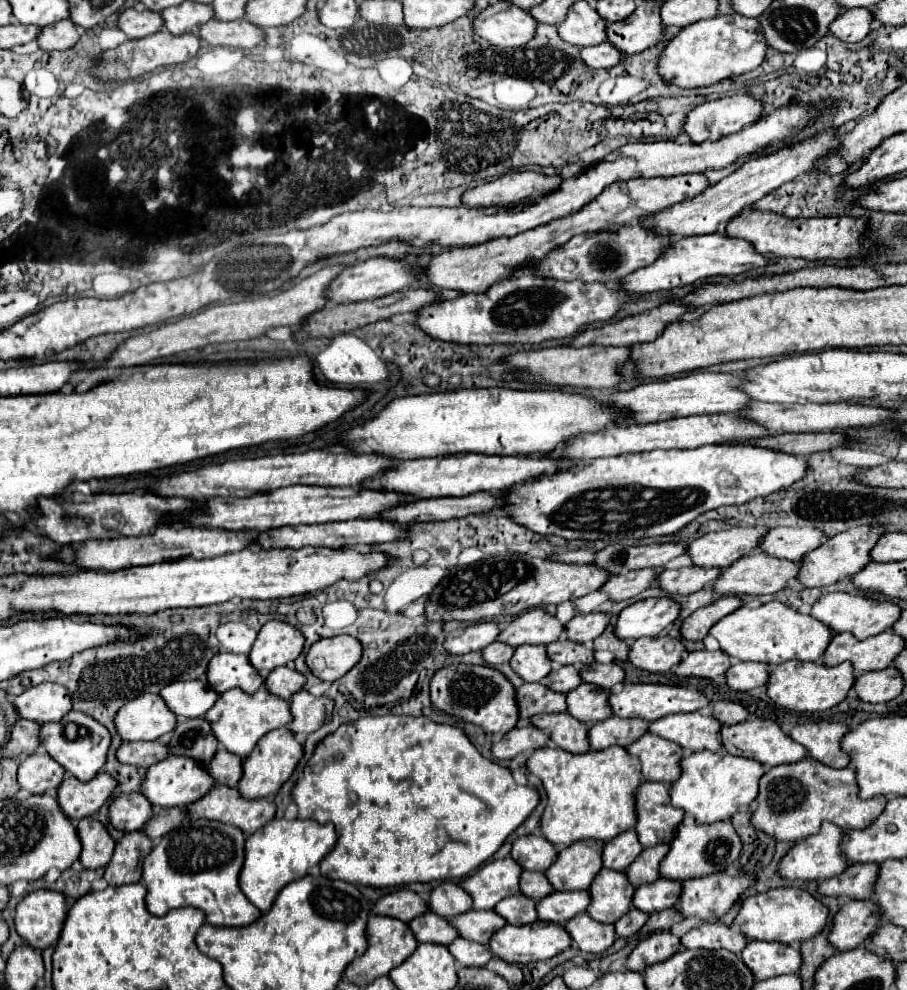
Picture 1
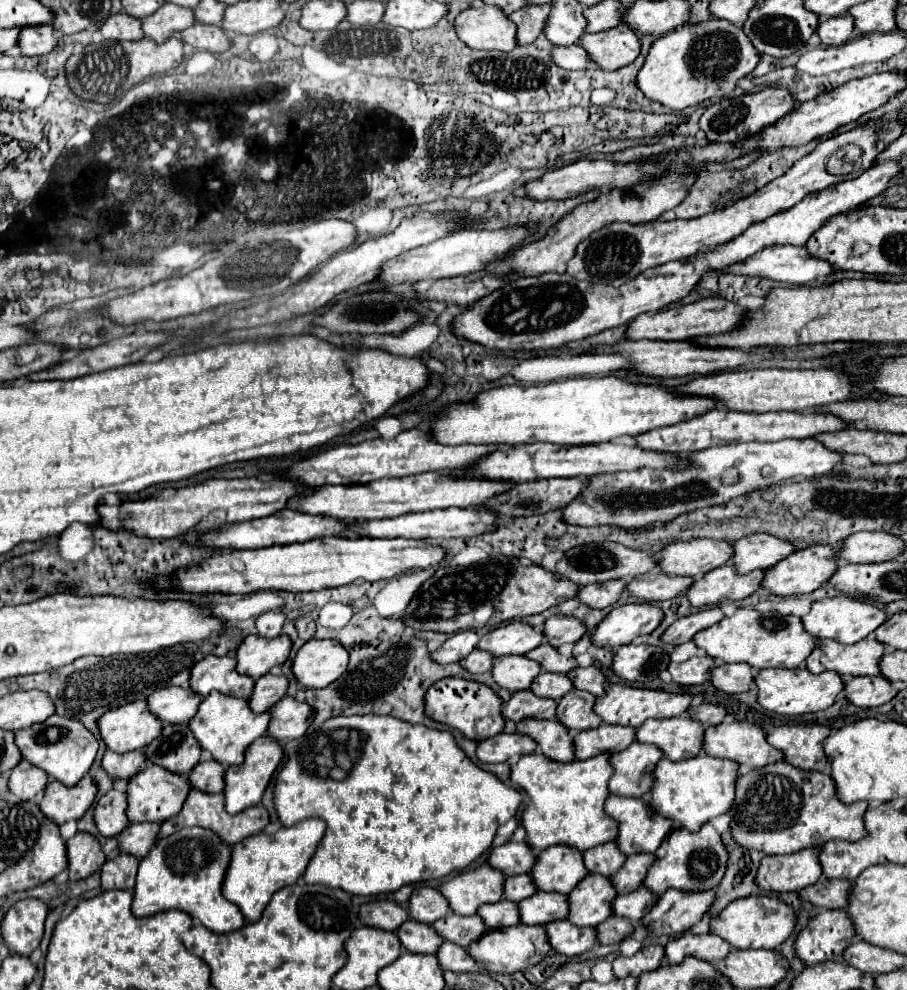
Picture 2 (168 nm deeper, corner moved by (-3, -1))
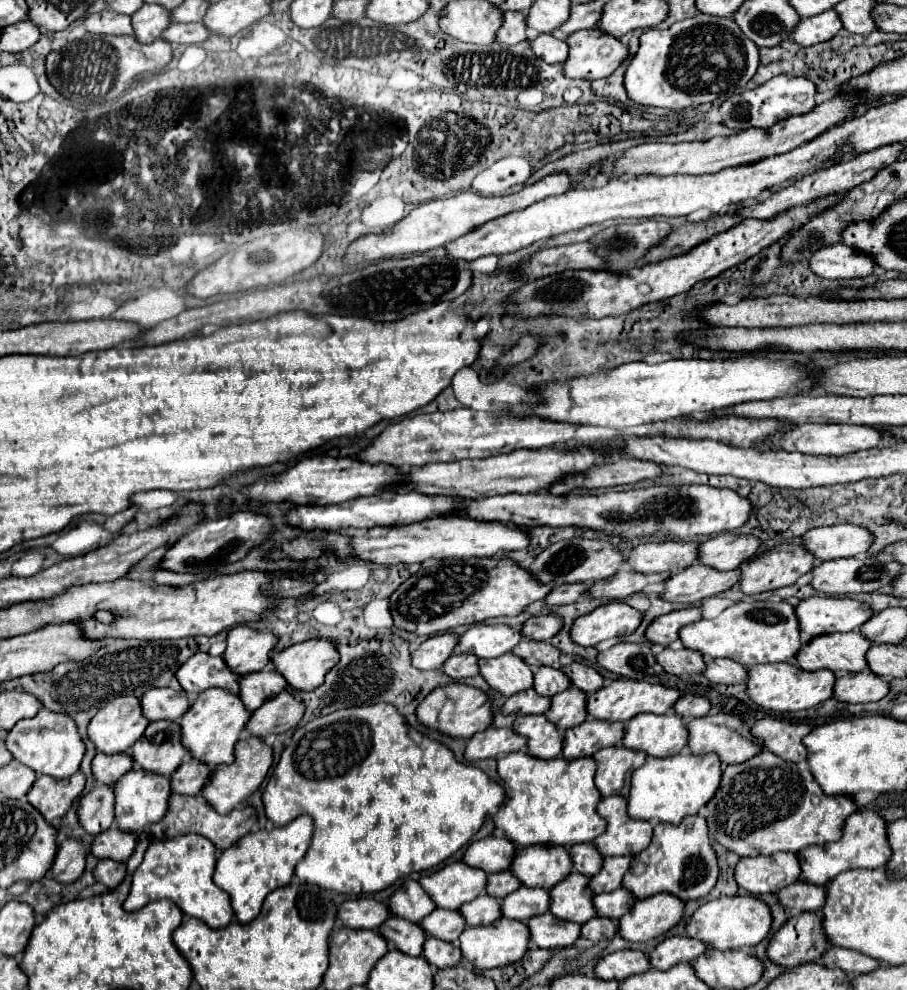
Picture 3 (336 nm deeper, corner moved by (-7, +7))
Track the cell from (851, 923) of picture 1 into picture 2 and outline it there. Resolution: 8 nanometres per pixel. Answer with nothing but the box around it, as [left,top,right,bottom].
[795,910,853,966]

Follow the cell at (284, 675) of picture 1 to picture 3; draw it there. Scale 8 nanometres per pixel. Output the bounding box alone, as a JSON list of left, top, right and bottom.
[239,672,287,712]

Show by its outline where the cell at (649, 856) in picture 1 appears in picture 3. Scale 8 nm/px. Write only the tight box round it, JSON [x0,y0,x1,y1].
[589,856,633,894]

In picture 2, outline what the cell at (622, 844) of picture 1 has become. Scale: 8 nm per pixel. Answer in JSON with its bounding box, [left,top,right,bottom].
[583,842,627,878]

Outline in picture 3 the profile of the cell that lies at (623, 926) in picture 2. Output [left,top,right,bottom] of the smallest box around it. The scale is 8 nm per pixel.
[581,918,617,942]

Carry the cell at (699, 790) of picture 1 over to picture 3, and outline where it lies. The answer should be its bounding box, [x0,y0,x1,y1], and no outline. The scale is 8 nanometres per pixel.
[627,752,721,824]

